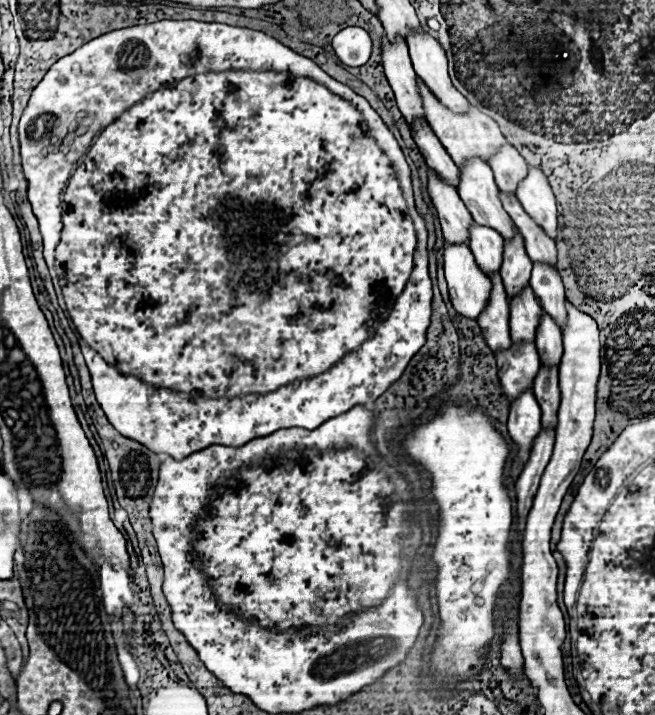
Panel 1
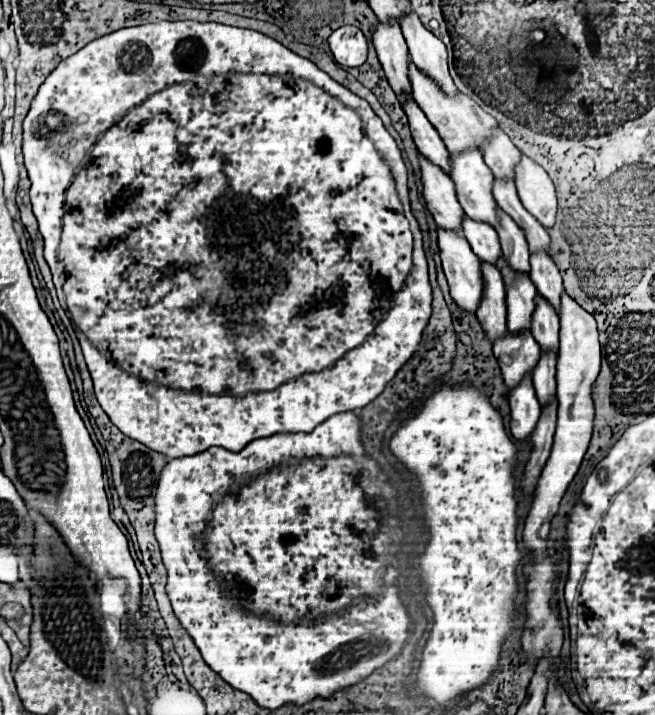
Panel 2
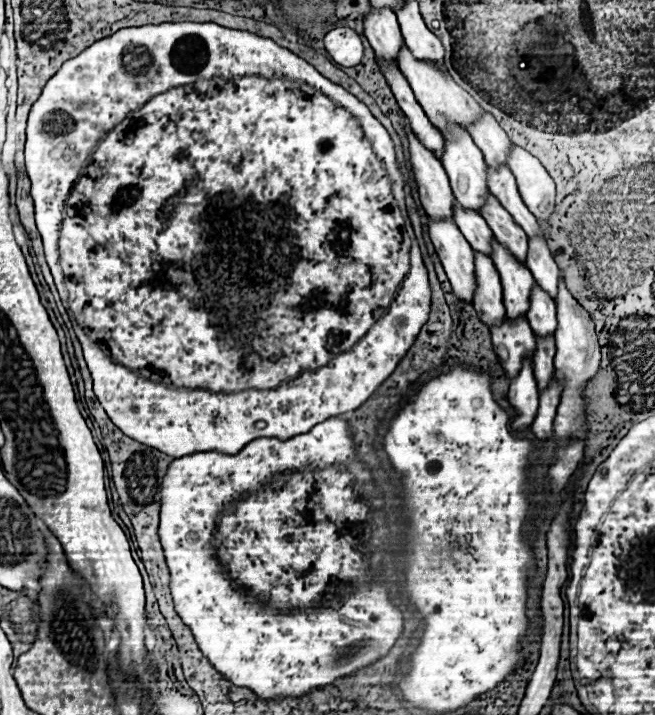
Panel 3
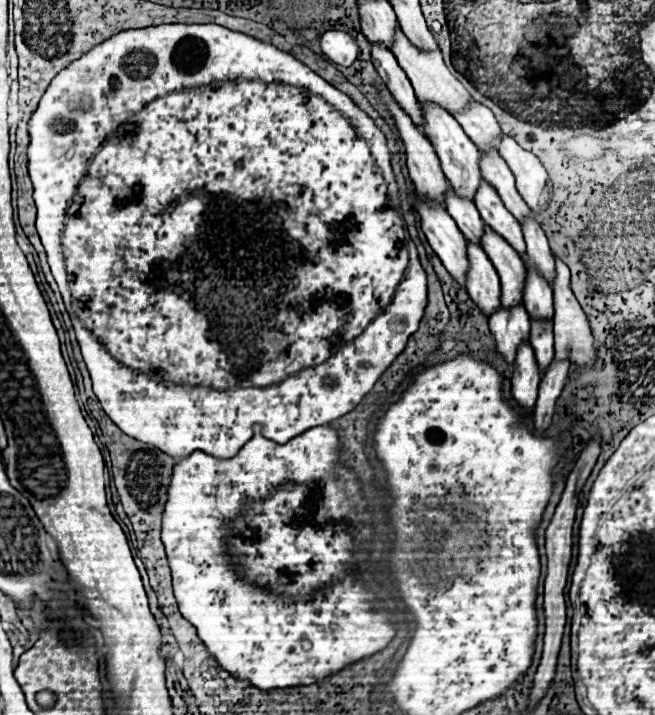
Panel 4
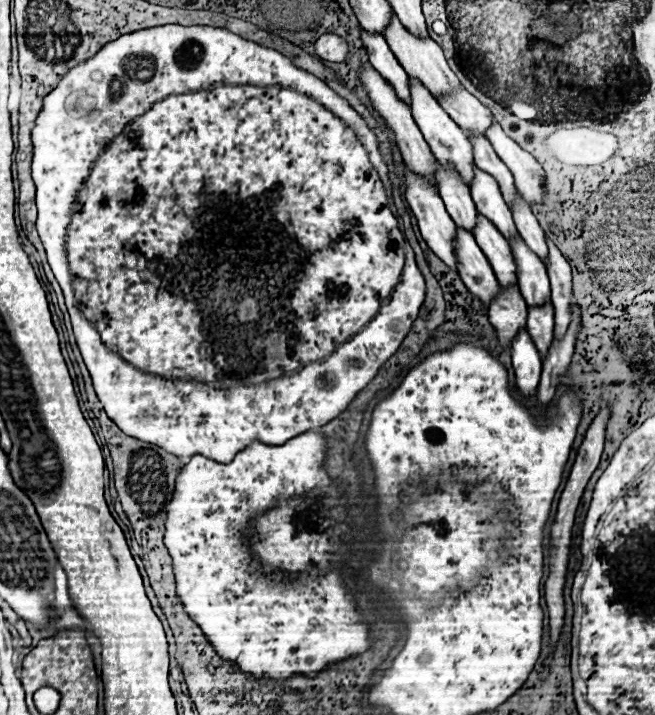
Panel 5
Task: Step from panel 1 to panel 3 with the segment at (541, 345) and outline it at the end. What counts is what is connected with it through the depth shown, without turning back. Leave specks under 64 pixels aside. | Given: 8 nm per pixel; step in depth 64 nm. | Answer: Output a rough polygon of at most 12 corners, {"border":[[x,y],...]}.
{"border":[[538,284],[526,318],[536,334],[554,334],[556,304]]}

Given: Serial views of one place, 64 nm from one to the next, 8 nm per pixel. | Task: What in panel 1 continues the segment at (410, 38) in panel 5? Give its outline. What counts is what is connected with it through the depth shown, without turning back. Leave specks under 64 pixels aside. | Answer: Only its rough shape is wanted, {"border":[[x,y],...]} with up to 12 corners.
{"border":[[420,78],[426,120],[458,166],[486,160],[506,142],[498,124],[470,104],[452,112]]}

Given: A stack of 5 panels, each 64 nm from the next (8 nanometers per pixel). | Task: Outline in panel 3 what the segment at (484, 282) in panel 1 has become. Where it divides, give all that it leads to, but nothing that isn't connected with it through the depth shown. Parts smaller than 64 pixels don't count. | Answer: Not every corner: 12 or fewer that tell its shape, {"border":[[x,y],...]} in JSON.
{"border":[[450,220],[428,234],[464,302],[474,294],[474,254]]}

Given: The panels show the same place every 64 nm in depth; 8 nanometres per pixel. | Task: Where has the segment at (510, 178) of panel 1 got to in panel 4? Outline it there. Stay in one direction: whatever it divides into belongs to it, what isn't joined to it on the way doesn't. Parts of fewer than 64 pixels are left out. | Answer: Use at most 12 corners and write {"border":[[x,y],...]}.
{"border":[[470,100],[452,114],[478,148],[496,148],[500,126]]}

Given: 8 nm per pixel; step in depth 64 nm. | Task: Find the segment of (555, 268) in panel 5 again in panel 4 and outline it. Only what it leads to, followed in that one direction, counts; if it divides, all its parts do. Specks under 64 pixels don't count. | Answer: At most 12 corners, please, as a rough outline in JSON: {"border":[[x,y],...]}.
{"border":[[556,258],[556,358],[594,364],[592,332]]}

